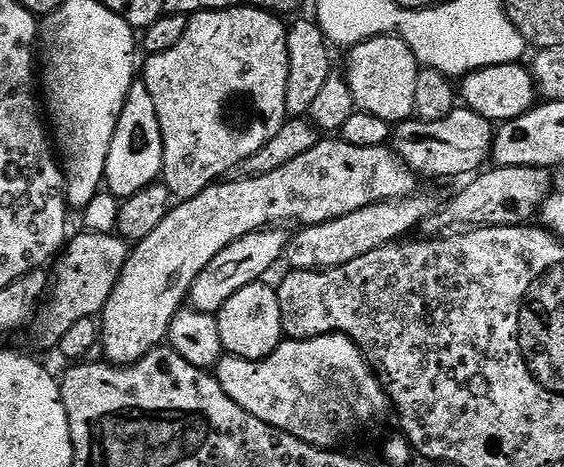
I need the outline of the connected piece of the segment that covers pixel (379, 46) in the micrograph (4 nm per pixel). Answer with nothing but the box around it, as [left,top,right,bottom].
[343,35,422,125]

